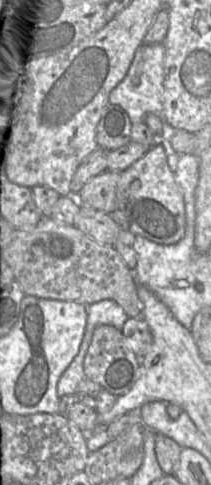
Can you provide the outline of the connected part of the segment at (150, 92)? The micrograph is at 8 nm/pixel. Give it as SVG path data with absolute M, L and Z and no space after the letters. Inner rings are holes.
M163 43L142 44L124 79L110 92L109 103L119 105L128 114L132 124L144 122L147 114L154 113L161 117L163 110L165 47Z

